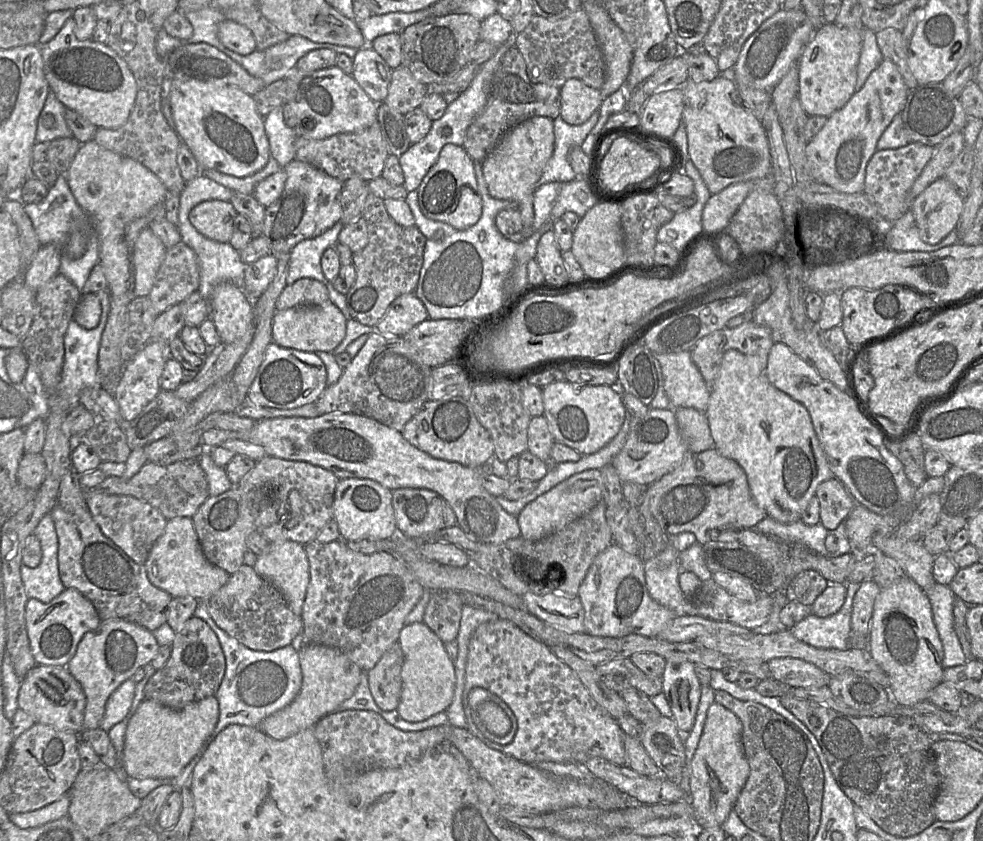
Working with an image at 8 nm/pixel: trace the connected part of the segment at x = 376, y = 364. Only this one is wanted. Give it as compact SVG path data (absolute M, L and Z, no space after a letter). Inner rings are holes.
M375 329L338 381L326 387L315 405L320 416L329 413L357 414L401 432L421 406L429 401L431 371L402 337L385 336Z

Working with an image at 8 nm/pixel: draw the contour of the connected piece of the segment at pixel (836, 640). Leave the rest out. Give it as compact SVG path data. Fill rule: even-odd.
M846 582L846 599L842 608L829 617L809 614L789 632L798 640L822 649L845 650L849 647L853 599L859 589L857 583Z

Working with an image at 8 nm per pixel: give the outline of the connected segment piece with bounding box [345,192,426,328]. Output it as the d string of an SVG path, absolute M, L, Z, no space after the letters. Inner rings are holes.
M368 192L366 196L361 217L367 224L368 243L364 249L353 254L352 264L356 270L356 280L345 296L348 318L352 318L363 325L375 328L396 298L415 291L423 265L426 238L415 225L404 227L397 224L388 214L384 205L384 200L371 192Z

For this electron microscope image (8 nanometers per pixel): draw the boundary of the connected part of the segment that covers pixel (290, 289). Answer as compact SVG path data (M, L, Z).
M301 278L286 287L276 301L276 310L295 306L320 306L330 301L326 286L314 279Z

